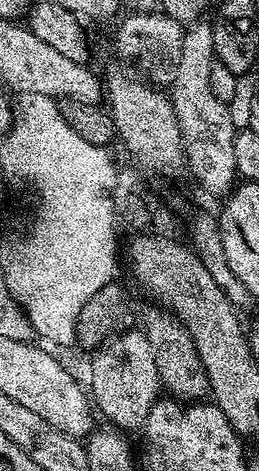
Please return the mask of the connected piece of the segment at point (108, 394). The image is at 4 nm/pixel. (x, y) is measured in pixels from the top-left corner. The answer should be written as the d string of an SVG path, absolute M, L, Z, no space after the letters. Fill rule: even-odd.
M132 330L120 332L94 354L98 355L93 359L93 372L87 382L96 410L100 414L102 411L113 427L125 433L132 433L136 427L137 430L144 428L151 409L163 391L159 369L155 369L155 353L151 349L151 341L147 341L144 330Z

